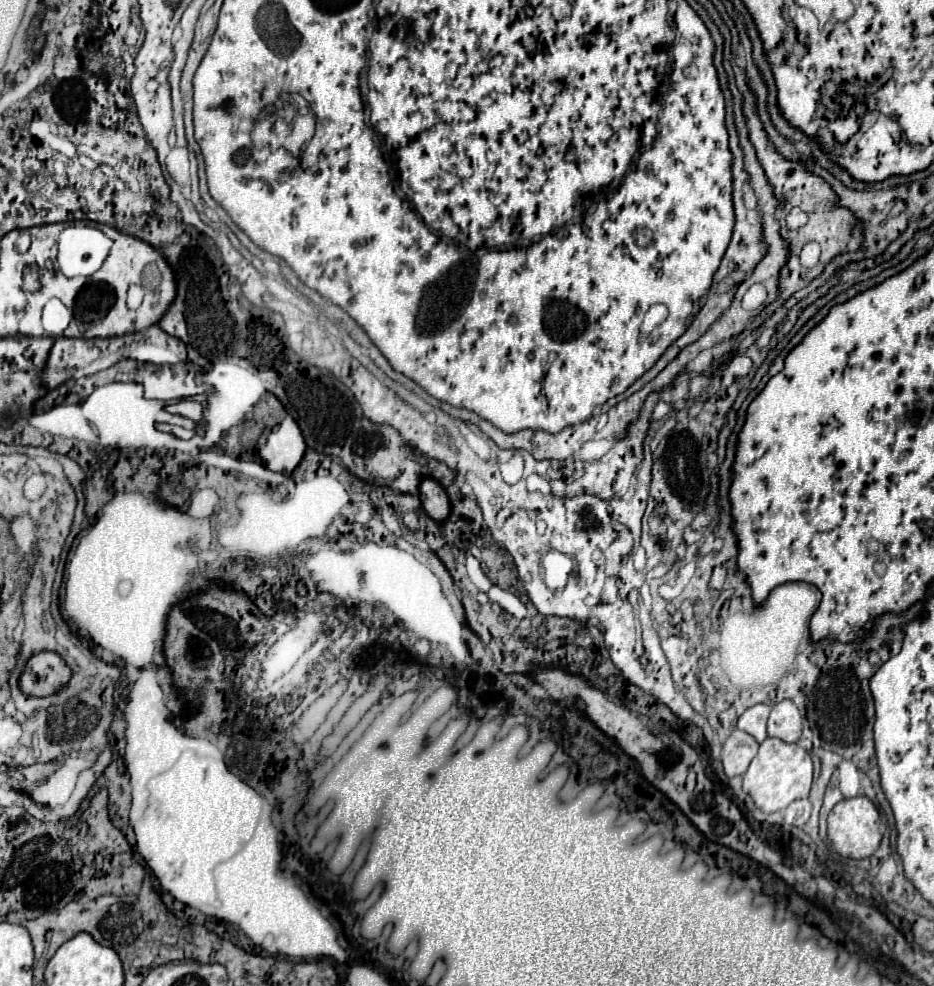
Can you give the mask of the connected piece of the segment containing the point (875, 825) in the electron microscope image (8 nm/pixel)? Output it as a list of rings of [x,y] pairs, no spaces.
[[[857,796],[849,800],[841,800],[829,812],[827,818],[827,836],[835,848],[835,852],[843,858],[869,858],[879,848],[881,842],[881,816],[873,802],[867,796]]]

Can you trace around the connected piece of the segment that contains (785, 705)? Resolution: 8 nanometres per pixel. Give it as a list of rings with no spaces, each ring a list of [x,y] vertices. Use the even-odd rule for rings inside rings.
[[[783,700],[773,706],[767,732],[783,742],[797,742],[802,735],[802,715],[791,700]]]

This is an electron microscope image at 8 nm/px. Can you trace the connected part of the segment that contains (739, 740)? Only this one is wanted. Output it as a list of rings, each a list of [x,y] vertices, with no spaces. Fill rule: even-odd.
[[[733,730],[733,734],[723,744],[723,768],[729,778],[745,774],[751,760],[755,758],[759,744],[753,736],[743,730]]]

